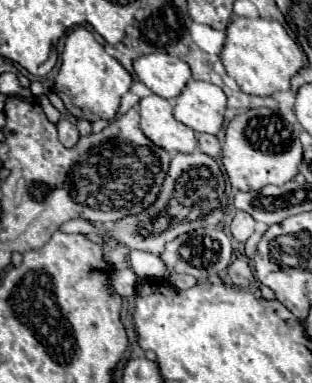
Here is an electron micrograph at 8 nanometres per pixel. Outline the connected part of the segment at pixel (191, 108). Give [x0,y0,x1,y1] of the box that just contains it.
[173,79,227,135]

